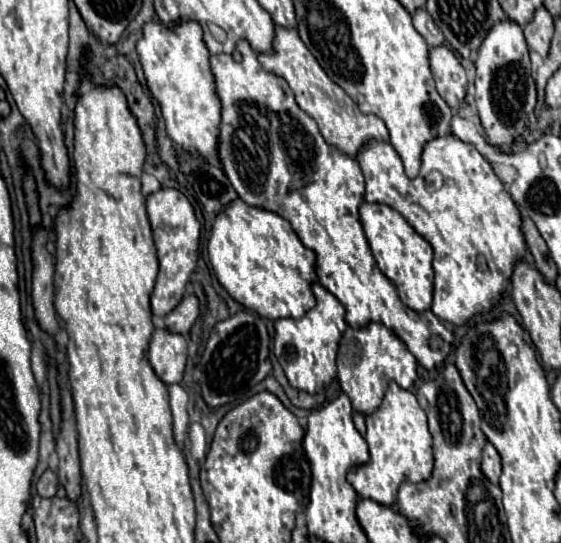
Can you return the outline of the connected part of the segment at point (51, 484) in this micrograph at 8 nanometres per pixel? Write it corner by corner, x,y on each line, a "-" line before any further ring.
45,470
45,474
39,478
37,482
37,492
43,498
53,498
57,494
57,486
59,486
59,478
53,470

